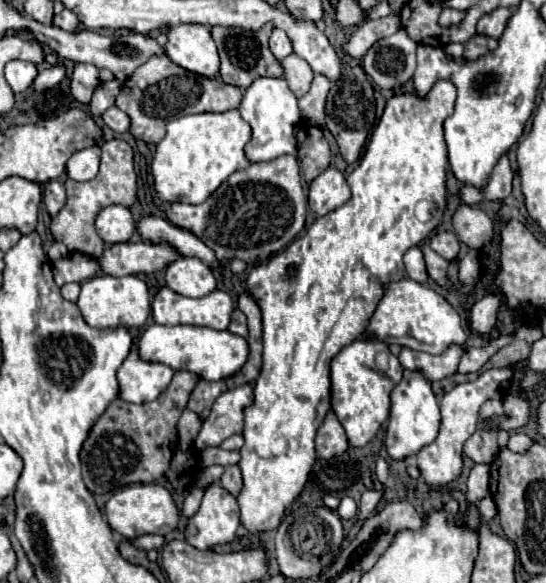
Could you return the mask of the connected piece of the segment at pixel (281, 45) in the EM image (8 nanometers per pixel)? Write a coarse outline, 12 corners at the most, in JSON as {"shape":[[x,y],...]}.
{"shape":[[274,28],[270,50],[278,60],[292,54],[284,30]]}

